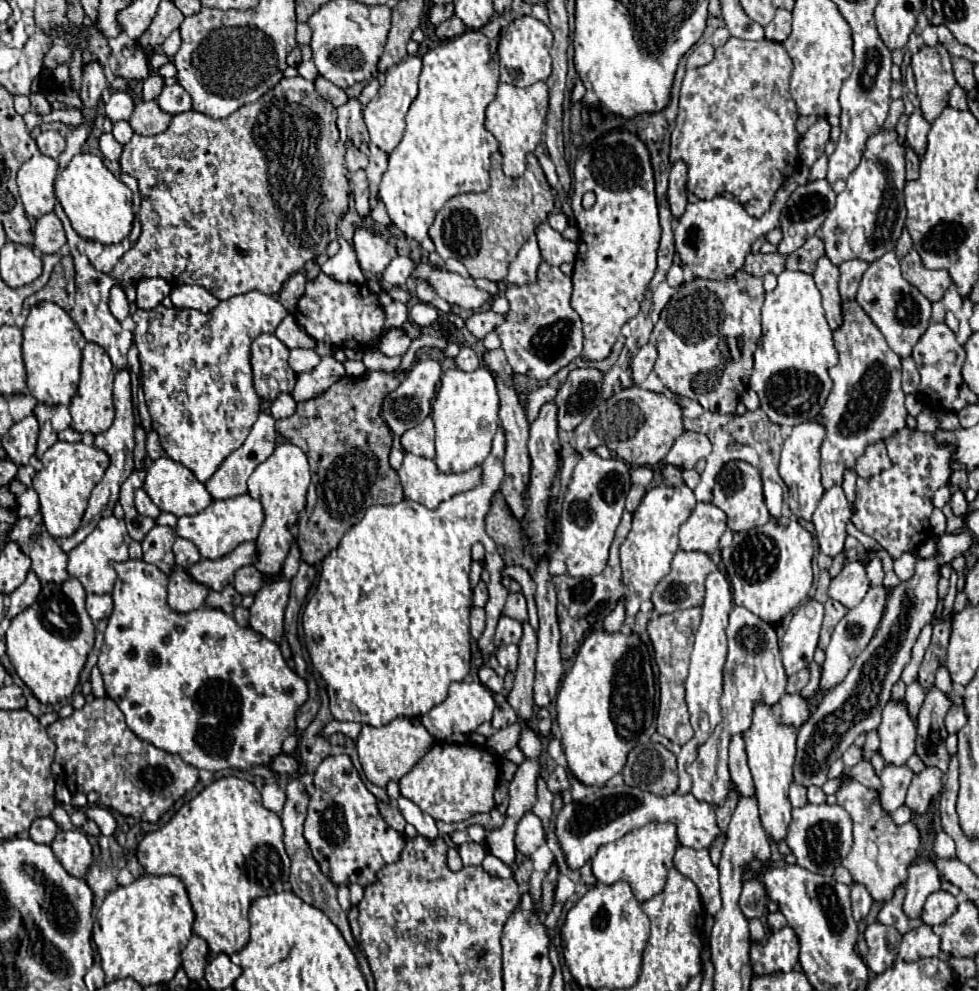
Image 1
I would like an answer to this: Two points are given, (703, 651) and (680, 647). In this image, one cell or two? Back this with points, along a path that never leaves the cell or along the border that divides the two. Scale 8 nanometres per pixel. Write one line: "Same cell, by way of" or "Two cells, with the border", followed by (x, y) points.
Two cells, with the border (694, 730), (691, 726), (690, 712), (686, 703), (685, 682), (689, 671), (689, 660), (694, 645), (695, 630), (698, 629), (702, 620), (701, 607)

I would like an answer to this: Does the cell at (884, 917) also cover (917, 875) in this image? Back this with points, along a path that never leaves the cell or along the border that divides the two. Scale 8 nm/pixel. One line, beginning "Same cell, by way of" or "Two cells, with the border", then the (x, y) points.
Two cells, with the border (906, 882), (906, 896), (903, 904), (904, 913), (906, 914), (906, 917), (909, 917), (910, 919), (921, 918)

